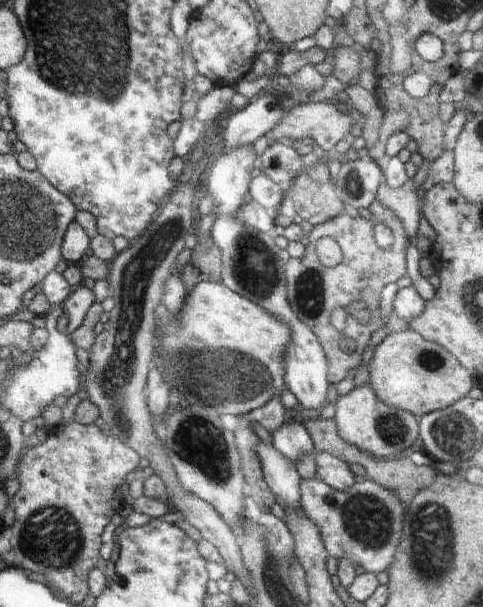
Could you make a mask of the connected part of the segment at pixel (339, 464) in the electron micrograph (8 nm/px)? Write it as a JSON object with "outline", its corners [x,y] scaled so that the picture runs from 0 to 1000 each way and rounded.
{"outline":[[[656,743],[654,781],[663,791],[700,809],[716,809],[739,794],[741,787],[725,776],[716,761],[698,755],[689,746]]]}

